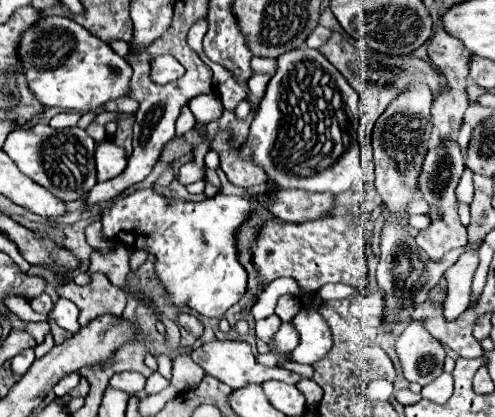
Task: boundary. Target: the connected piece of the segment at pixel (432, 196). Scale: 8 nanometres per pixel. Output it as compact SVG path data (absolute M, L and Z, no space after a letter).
M440 140L436 146L430 146L422 164L422 172L418 176L418 190L422 192L422 198L430 206L430 226L426 230L420 230L416 236L418 248L422 248L432 260L440 260L448 250L460 248L468 242L466 228L458 220L456 210L456 196L454 190L460 182L460 176L464 172L464 154L460 150L460 144L456 140Z

